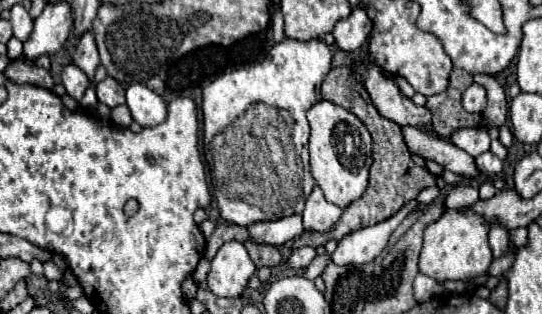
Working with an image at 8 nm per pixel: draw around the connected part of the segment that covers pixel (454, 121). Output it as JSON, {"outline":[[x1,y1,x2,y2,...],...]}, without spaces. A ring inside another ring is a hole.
{"outline":[[451,76,449,86,447,86,445,92,435,94,433,98,427,98,427,108,433,112,433,128,435,128,435,132,437,132,439,136,449,138,449,136,451,136,455,130,459,130,459,128,479,128,479,126,485,124,485,120,483,120,481,114,469,114,469,112,465,112,463,106,461,106,461,96,463,96,463,90,465,90,467,86,469,86,469,80,467,80,467,78,465,78,465,82,463,82,461,76]]}

